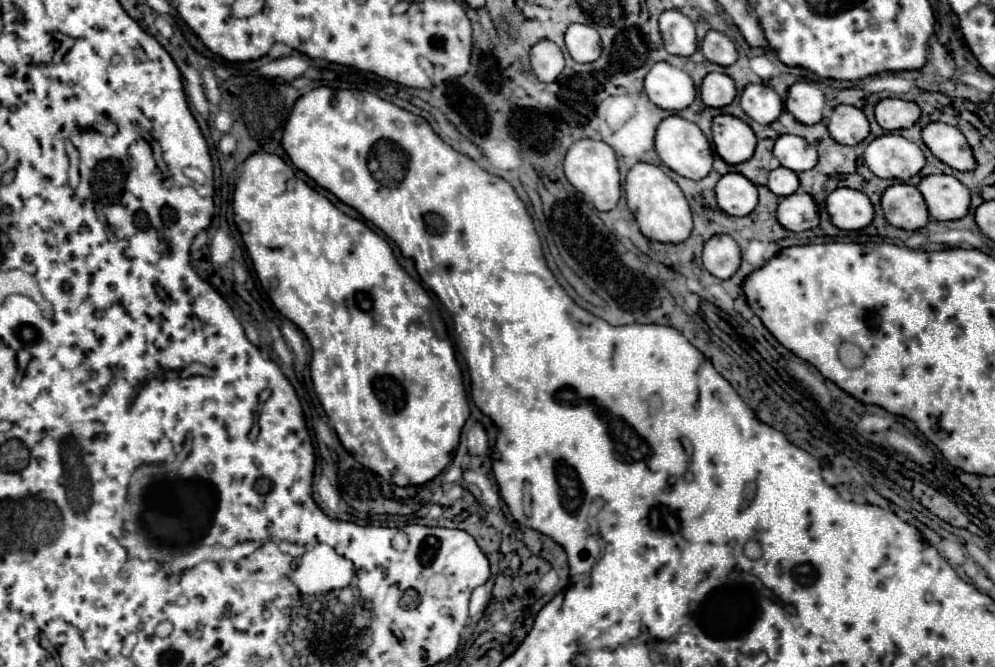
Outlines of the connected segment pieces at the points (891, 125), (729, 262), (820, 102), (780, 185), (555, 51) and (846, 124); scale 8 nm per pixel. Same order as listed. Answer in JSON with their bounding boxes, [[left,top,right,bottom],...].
[[875,98,921,130],[703,234,741,280],[785,82,825,124],[769,168,799,198],[531,40,563,82],[829,106,871,144]]

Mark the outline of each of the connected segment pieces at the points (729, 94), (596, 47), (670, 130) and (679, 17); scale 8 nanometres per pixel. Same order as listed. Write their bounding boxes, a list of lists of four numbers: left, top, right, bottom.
[[701,72,737,108],[565,24,601,62],[655,116,713,180],[659,10,697,56]]

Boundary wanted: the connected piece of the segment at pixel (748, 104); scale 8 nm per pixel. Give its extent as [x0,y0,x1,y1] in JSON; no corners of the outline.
[741,84,783,124]

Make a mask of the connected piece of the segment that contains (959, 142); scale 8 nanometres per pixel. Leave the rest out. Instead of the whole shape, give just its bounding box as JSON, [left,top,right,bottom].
[923,122,975,172]

